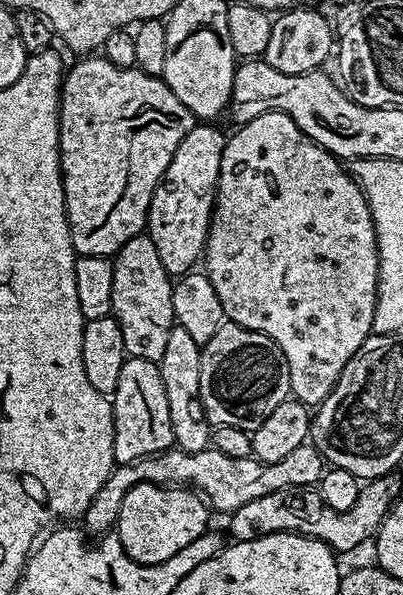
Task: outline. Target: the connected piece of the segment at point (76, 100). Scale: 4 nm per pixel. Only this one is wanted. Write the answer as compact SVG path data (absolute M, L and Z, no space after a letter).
M82 57L74 68L65 72L62 81L62 96L58 104L58 148L60 149L60 165L62 166L62 184L64 185L64 197L66 198L66 216L70 226L70 236L75 252L82 257L113 257L118 250L132 237L143 234L146 229L146 218L152 201L152 193L156 185L162 181L164 173L168 169L168 161L172 161L172 153L176 153L176 145L188 137L190 130L196 126L194 115L188 109L188 105L181 103L168 89L168 85L162 82L156 75L145 75L137 66L117 67L105 57Z

